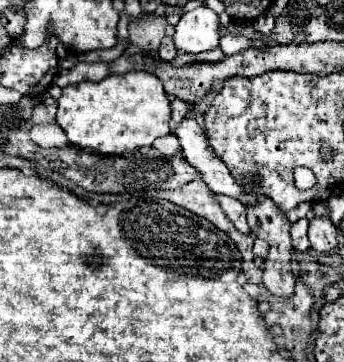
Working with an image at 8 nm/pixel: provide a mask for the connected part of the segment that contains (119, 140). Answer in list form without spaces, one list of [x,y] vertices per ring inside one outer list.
[[[129,71],[123,75],[109,75],[99,83],[83,81],[77,85],[63,87],[63,95],[57,101],[57,123],[67,133],[71,145],[91,149],[101,155],[119,155],[139,147],[151,147],[157,137],[171,133],[171,107],[159,77],[147,71]]]

